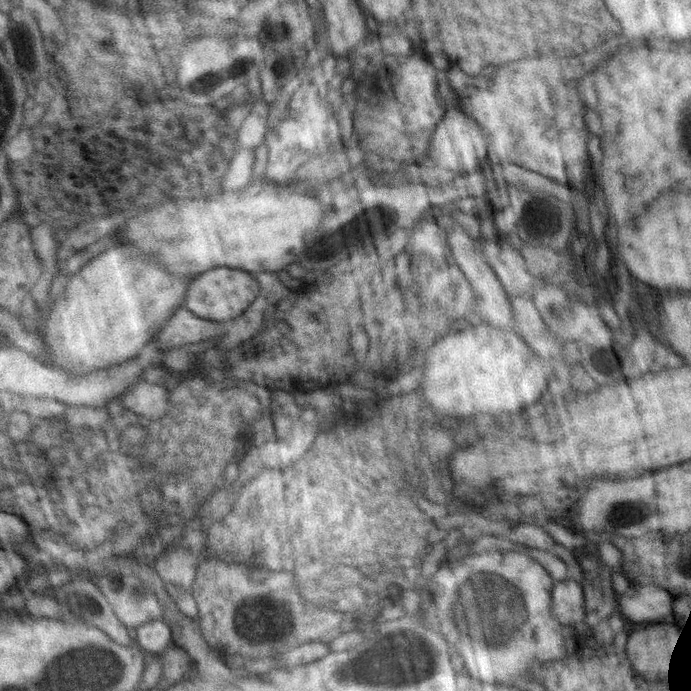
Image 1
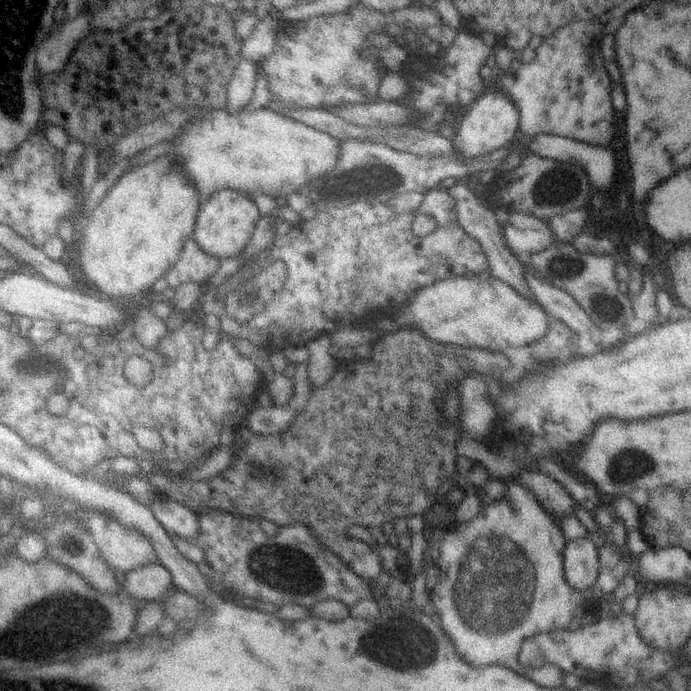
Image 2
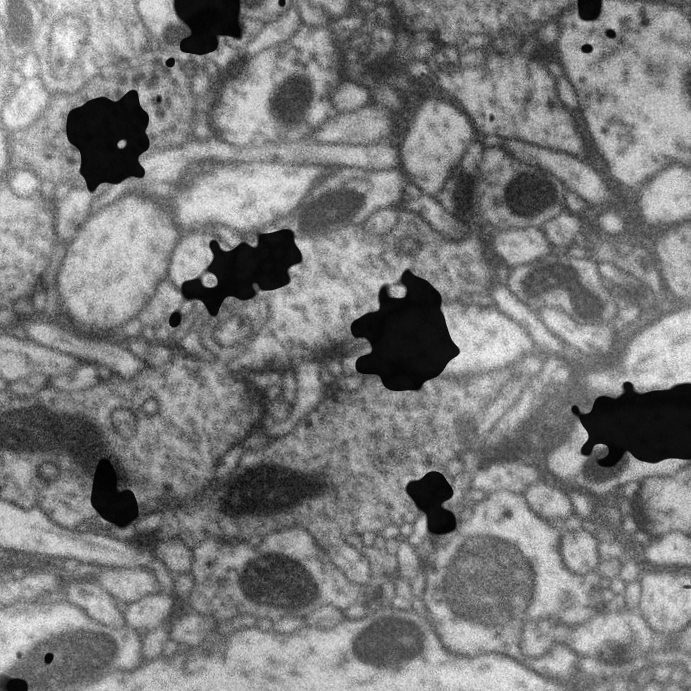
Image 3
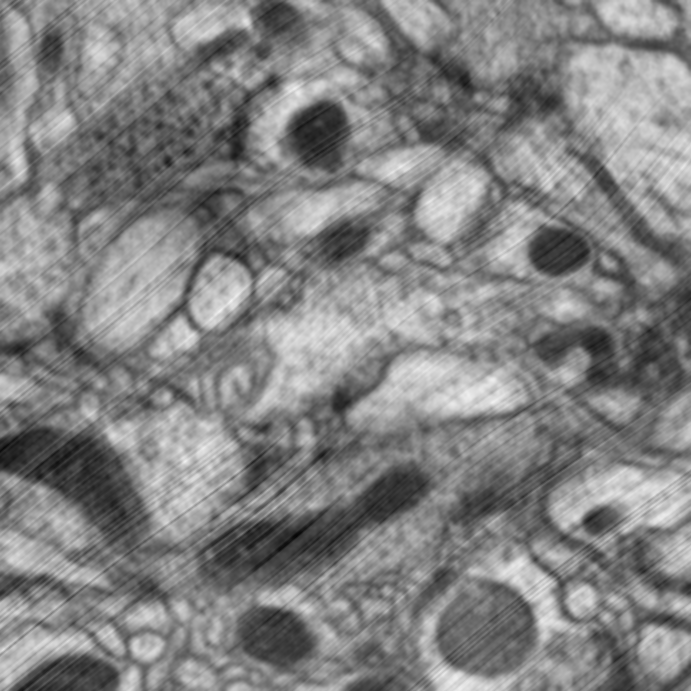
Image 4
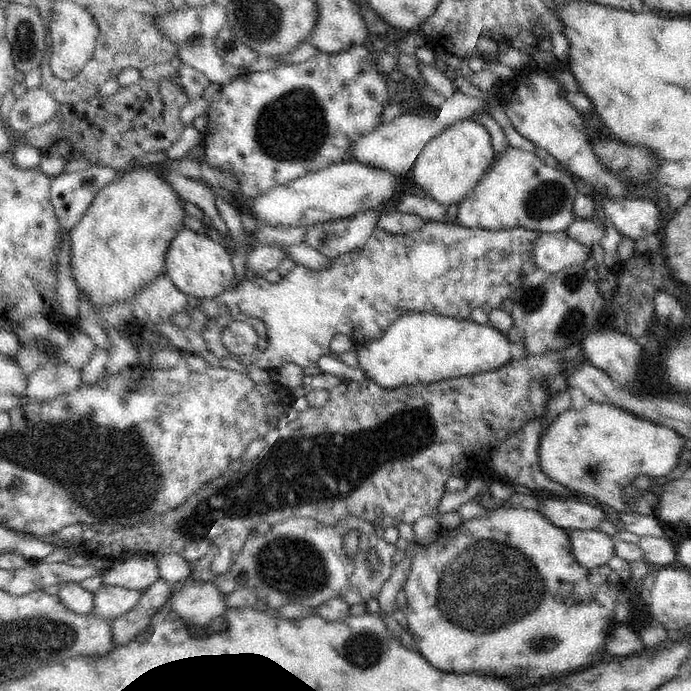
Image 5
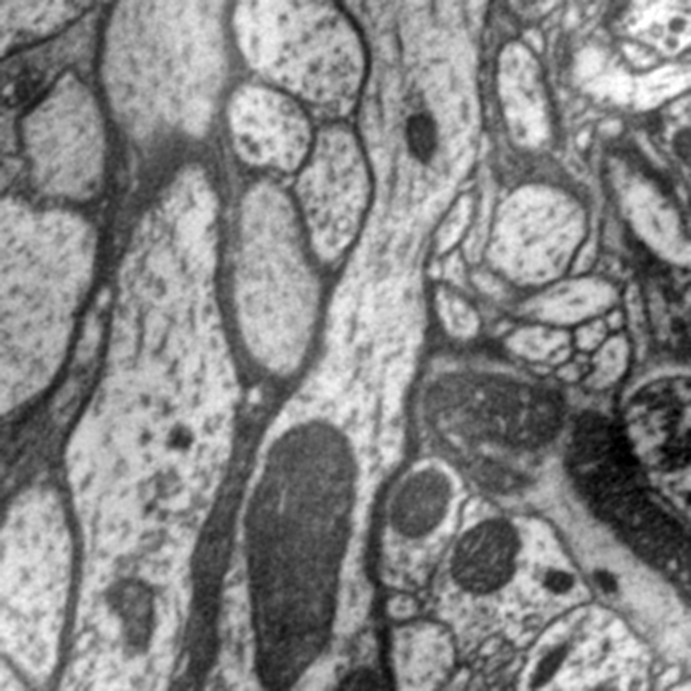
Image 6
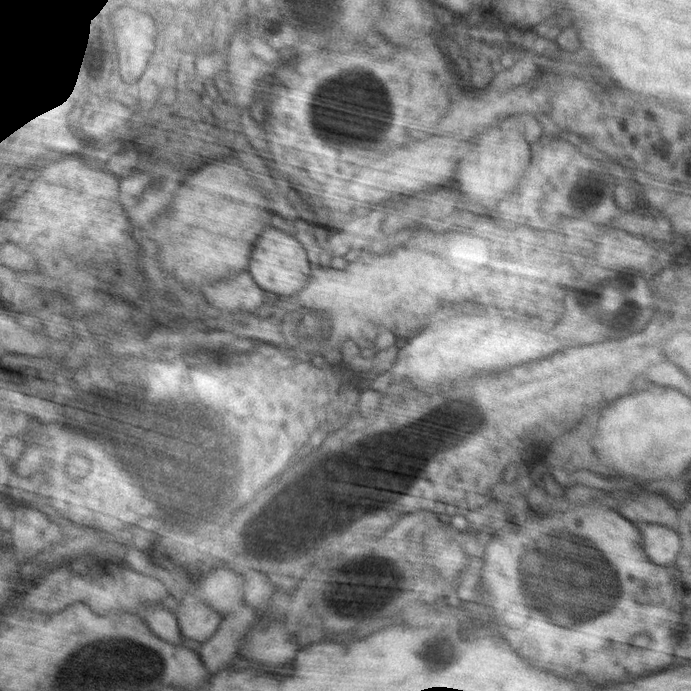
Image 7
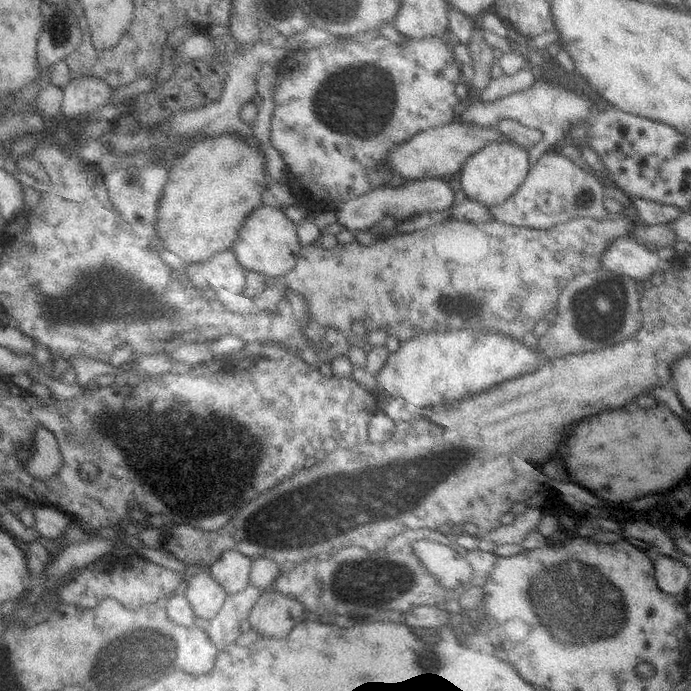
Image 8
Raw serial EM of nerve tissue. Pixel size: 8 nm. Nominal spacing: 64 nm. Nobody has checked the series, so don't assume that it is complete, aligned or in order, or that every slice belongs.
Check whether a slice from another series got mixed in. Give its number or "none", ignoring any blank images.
6

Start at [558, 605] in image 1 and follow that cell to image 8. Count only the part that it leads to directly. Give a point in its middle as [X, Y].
[672, 576]

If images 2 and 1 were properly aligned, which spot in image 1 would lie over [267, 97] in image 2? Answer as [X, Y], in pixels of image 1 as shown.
[261, 183]

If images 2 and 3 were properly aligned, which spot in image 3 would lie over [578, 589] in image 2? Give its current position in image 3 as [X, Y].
[578, 575]

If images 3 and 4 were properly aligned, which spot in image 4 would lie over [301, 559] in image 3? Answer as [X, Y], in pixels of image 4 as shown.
[291, 613]

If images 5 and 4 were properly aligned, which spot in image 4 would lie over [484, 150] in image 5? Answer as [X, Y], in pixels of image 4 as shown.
[481, 201]

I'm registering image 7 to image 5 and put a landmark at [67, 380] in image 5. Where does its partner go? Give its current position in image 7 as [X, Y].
[118, 347]

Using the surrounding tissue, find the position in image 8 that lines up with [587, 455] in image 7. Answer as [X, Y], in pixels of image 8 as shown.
[574, 471]

